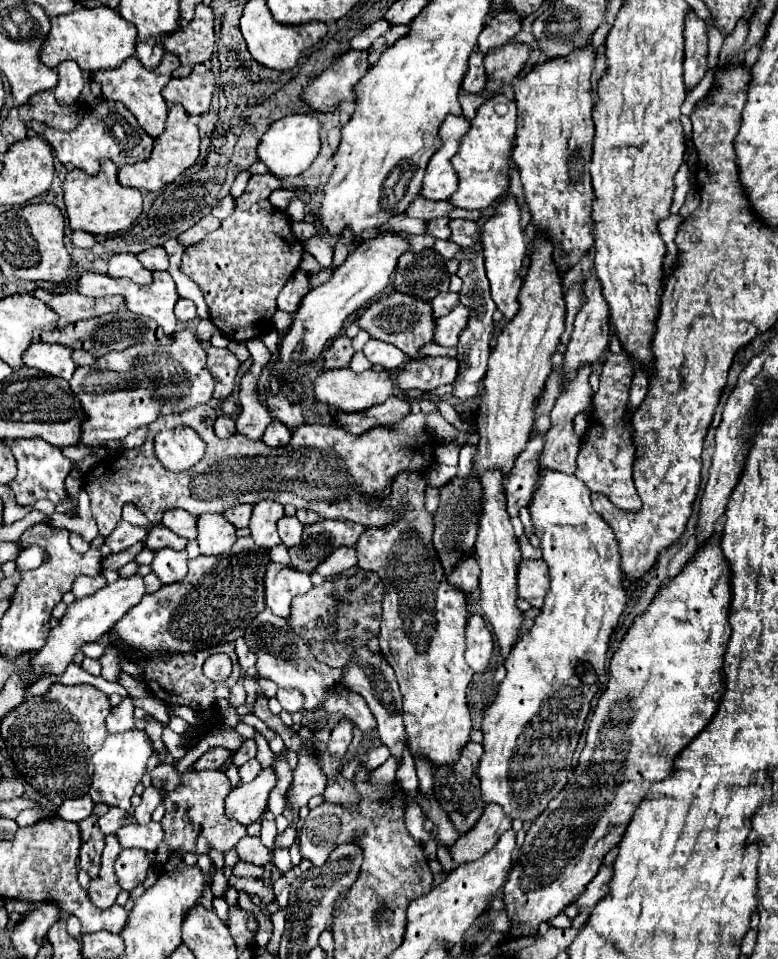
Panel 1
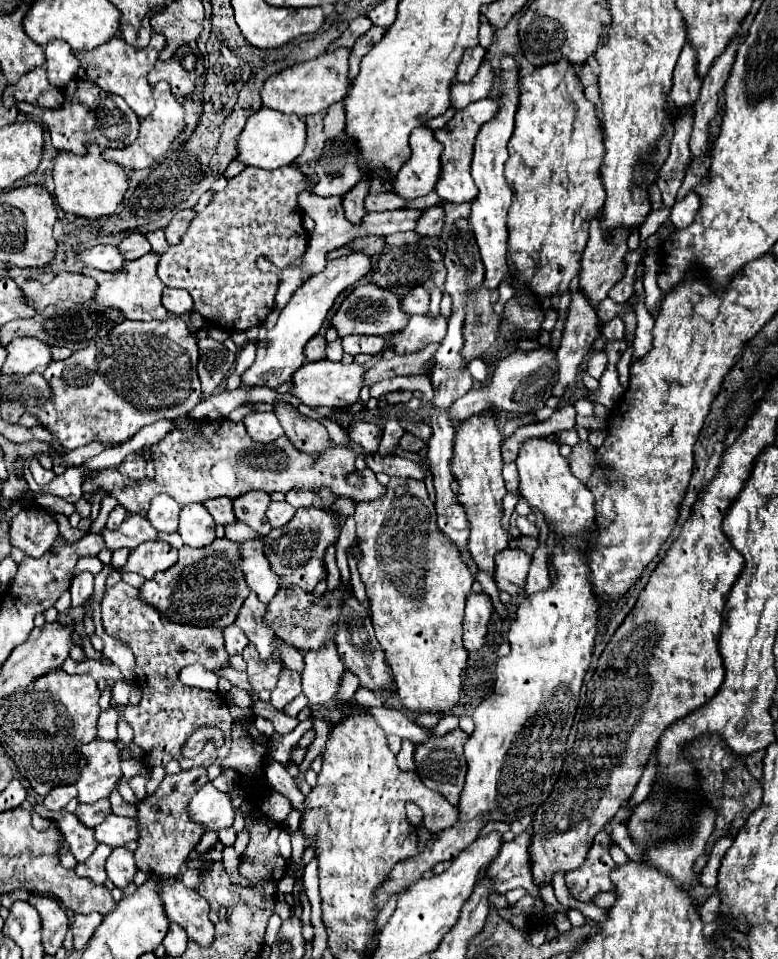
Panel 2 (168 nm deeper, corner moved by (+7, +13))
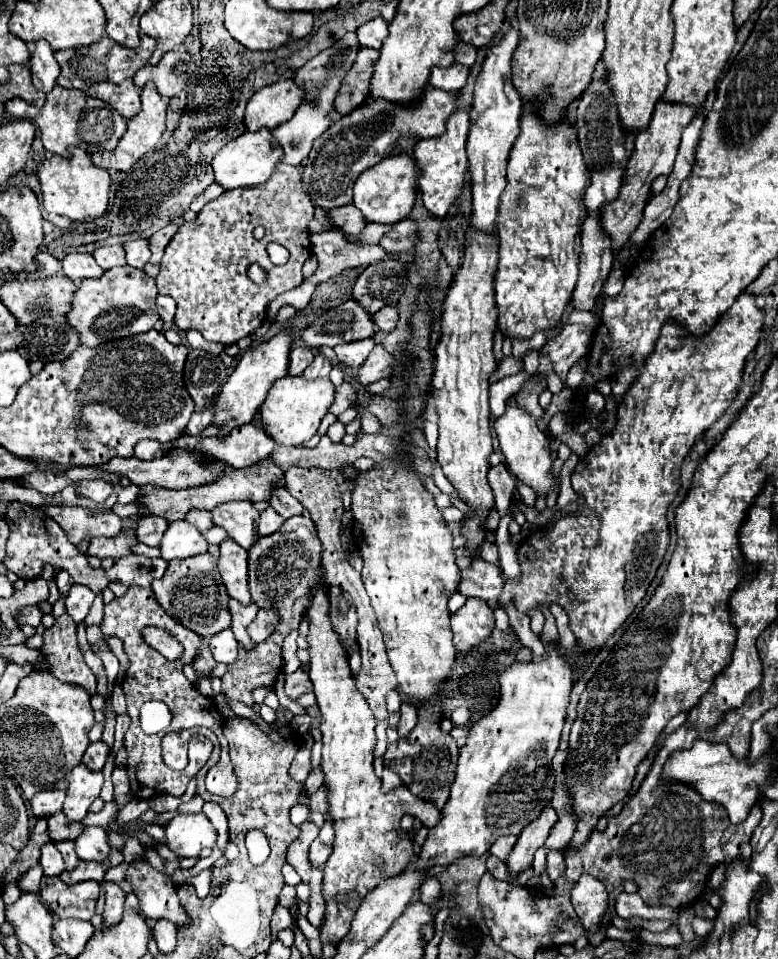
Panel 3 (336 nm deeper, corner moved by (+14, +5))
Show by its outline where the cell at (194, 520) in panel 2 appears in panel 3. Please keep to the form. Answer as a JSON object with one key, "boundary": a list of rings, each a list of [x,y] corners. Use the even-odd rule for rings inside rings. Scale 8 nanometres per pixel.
{"boundary":[[[174,521],[168,525],[162,543],[160,543],[162,559],[172,561],[172,559],[186,559],[194,557],[200,553],[208,551],[208,543],[202,537],[202,533],[192,527],[188,521]]]}

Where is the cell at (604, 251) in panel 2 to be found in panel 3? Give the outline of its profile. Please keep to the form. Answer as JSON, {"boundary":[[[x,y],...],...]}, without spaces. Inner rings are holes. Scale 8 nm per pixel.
{"boundary":[[[658,101],[650,125],[636,135],[636,147],[634,147],[634,153],[628,161],[626,181],[622,183],[618,199],[614,203],[608,203],[602,209],[602,229],[604,229],[606,235],[610,235],[614,251],[618,251],[620,247],[626,245],[626,241],[632,235],[634,227],[638,227],[638,223],[642,221],[642,211],[644,211],[652,181],[660,175],[670,175],[676,153],[678,153],[682,131],[688,127],[690,119],[694,119],[694,113],[696,113],[694,107],[670,105],[670,103]]]}

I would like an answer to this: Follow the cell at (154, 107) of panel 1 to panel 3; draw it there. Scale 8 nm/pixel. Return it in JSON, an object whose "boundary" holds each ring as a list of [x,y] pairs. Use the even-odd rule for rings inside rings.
{"boundary":[[[104,35],[100,41],[92,45],[56,51],[56,61],[62,69],[56,83],[62,85],[64,89],[78,89],[90,97],[108,101],[124,119],[130,119],[140,111],[140,91],[134,85],[132,77],[140,67],[148,63],[154,49],[156,49],[156,43],[148,35],[140,35],[140,45],[134,49],[122,47],[114,43],[114,39]],[[106,69],[108,69],[108,75],[106,75]]]}

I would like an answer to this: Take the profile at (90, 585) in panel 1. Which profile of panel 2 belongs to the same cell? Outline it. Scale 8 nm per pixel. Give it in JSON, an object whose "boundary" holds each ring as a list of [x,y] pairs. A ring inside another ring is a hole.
{"boundary":[[[87,571],[75,575],[71,581],[71,587],[69,587],[69,593],[73,599],[73,607],[83,605],[93,595],[93,575]]]}

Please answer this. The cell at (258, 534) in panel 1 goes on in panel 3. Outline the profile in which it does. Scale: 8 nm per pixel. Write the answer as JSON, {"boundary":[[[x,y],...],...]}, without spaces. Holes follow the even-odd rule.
{"boundary":[[[246,501],[222,503],[222,507],[212,509],[214,525],[222,527],[228,533],[228,537],[244,549],[250,549],[258,539],[258,533],[256,533],[258,517],[260,513],[252,507],[252,503],[246,503]]]}

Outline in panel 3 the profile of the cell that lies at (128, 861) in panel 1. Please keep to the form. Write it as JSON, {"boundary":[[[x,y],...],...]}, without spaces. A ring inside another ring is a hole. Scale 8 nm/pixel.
{"boundary":[[[102,883],[106,891],[106,909],[102,913],[102,931],[120,923],[124,913],[124,891],[116,883]]]}

